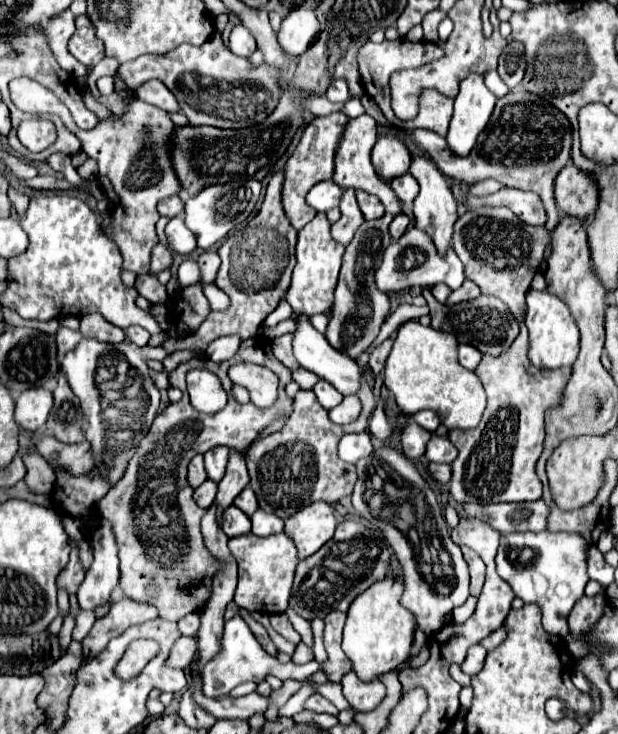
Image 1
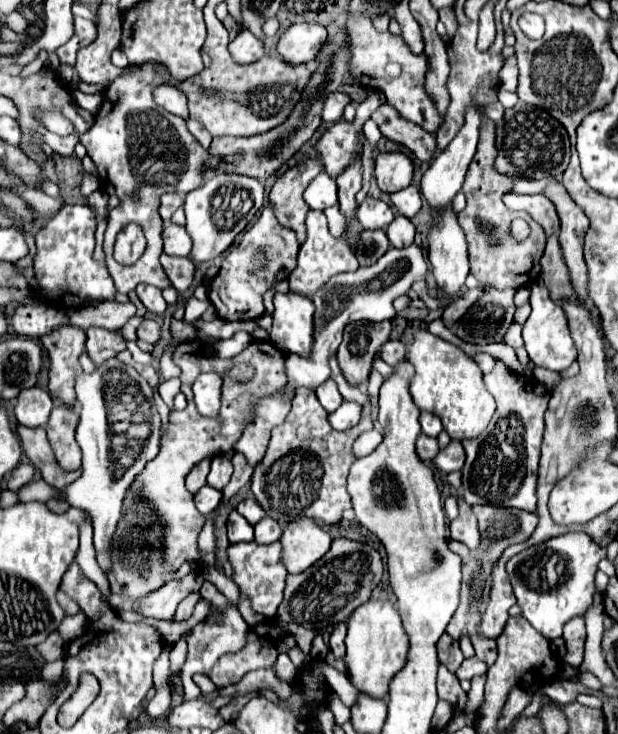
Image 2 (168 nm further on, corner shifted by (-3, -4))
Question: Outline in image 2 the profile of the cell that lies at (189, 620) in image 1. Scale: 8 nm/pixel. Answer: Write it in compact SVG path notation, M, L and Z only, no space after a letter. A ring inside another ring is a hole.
M190 593L190 595L188 595L188 597L178 605L178 609L176 609L176 613L174 613L174 621L182 623L182 621L190 619L192 609L194 609L194 605L196 605L198 599L200 599L200 593Z

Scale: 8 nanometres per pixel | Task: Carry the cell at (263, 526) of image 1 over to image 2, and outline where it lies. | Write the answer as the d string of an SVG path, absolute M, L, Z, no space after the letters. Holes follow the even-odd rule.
M264 517L262 521L258 521L254 525L254 531L256 531L256 539L254 539L256 543L274 543L282 535L282 527L270 517Z

